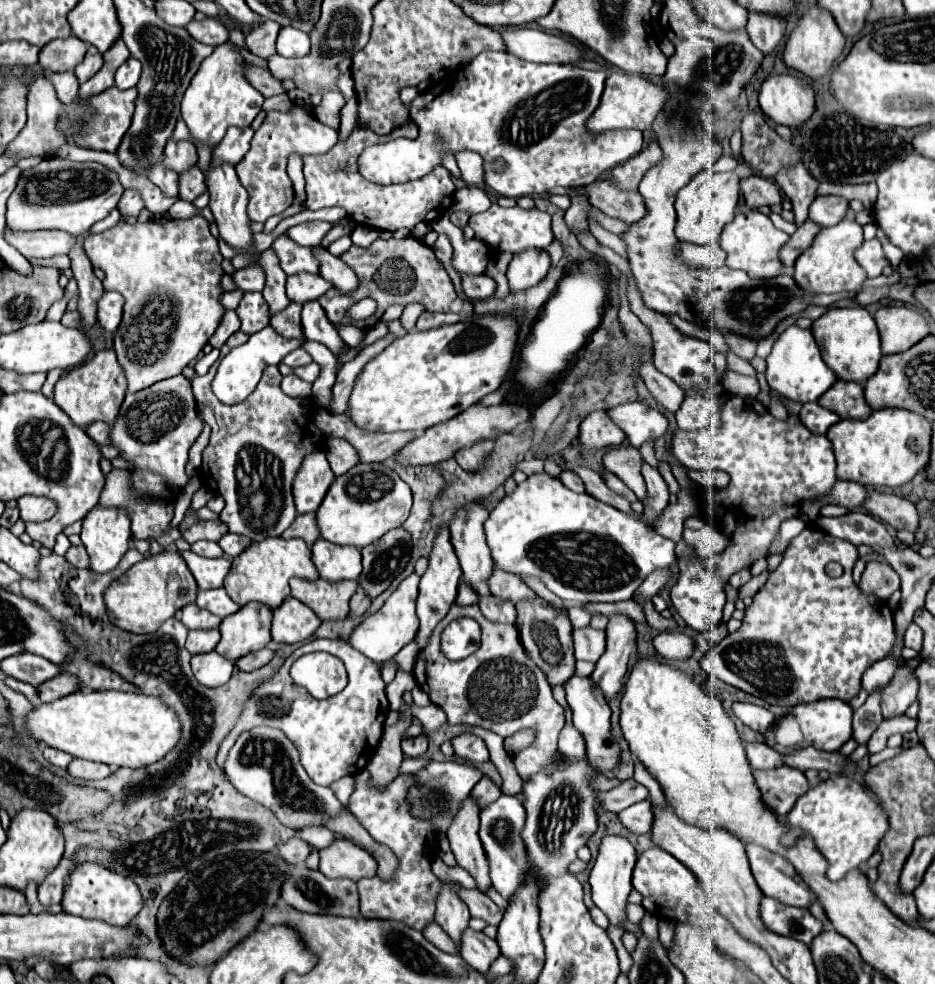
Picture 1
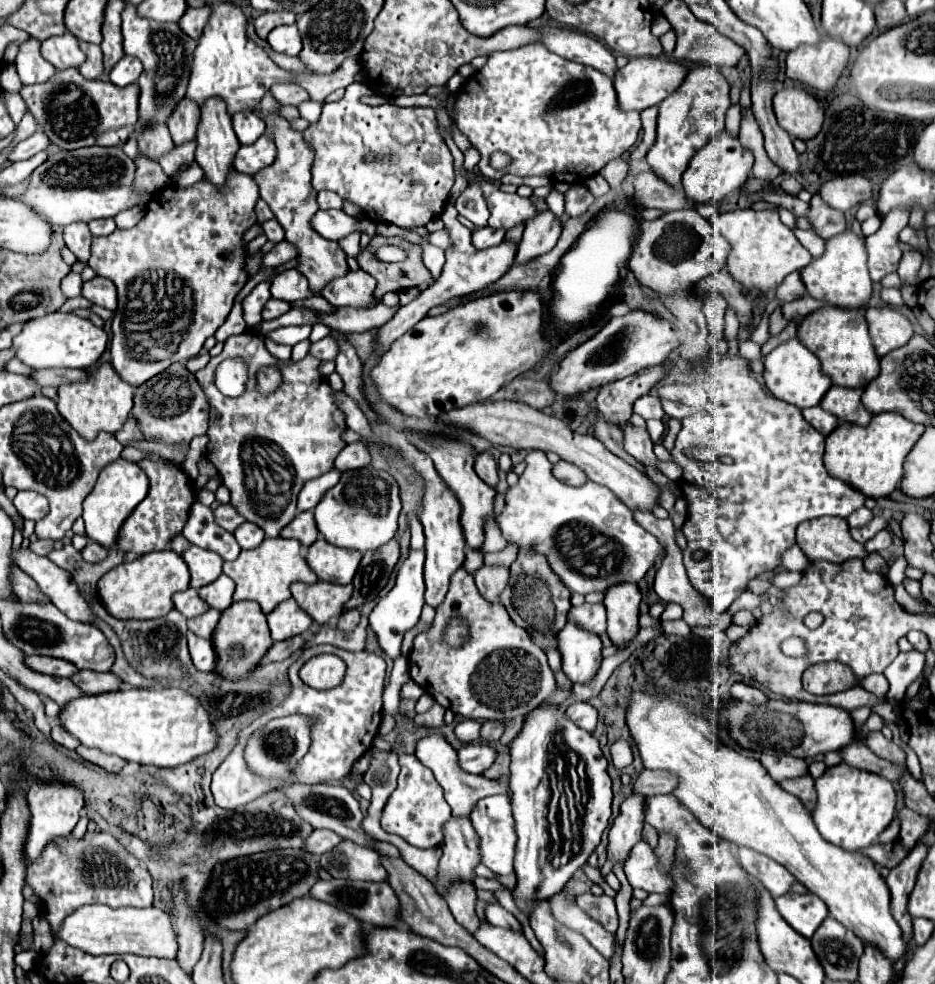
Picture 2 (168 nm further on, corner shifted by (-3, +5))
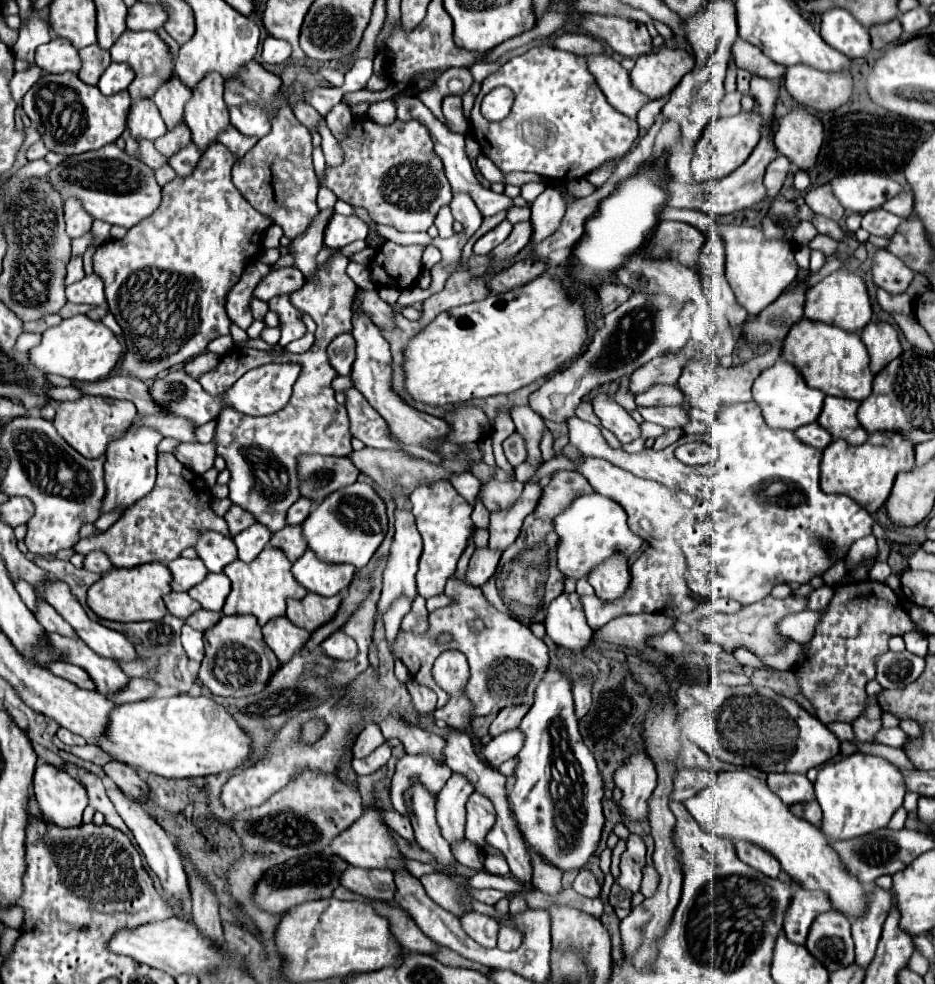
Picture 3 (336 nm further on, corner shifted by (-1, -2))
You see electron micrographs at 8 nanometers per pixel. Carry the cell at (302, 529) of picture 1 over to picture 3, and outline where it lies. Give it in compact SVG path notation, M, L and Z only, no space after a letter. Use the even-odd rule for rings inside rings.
M285 526L283 530L275 532L269 540L269 544L273 548L279 548L285 552L285 556L295 562L305 550L307 550L307 542L301 534L301 526Z

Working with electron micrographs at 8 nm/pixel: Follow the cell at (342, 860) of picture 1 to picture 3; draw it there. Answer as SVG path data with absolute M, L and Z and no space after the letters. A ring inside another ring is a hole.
M349 866L343 872L341 884L351 892L357 892L361 896L375 898L375 900L393 900L395 896L395 882L389 870Z

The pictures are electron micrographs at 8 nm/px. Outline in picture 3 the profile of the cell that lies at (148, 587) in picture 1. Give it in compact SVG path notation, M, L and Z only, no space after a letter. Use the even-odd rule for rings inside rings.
M151 562L137 568L113 568L103 574L87 590L87 606L105 620L115 622L137 622L137 620L159 620L167 614L163 596L171 592L171 572L165 564Z

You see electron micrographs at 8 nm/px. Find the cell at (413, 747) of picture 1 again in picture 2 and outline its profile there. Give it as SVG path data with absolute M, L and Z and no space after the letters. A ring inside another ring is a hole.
M435 703L427 713L423 713L423 715L417 715L413 721L415 721L415 725L417 727L429 727L429 729L439 729L439 727L443 727L445 725L445 721L443 721L443 715L445 715L445 709L439 705L439 703Z

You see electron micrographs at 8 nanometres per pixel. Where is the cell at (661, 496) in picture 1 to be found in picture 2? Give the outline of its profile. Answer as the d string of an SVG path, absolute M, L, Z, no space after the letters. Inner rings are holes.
M627 425L623 433L625 433L625 451L631 453L639 463L657 469L659 459L653 453L653 441L649 439L649 433L635 425Z

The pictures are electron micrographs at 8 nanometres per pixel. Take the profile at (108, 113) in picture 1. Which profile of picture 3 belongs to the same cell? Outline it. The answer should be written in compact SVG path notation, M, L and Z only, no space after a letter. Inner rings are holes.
M73 72L43 74L23 98L23 110L37 126L45 146L59 154L81 154L115 142L127 128L129 106L127 92L103 96L97 86L81 82Z

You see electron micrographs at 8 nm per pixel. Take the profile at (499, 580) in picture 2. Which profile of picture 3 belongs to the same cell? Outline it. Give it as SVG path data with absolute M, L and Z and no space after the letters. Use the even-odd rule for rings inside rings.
M477 546L473 556L471 556L471 562L469 562L467 582L471 582L473 586L485 584L493 576L499 558L501 558L499 550L491 550L489 546L485 546L485 548Z

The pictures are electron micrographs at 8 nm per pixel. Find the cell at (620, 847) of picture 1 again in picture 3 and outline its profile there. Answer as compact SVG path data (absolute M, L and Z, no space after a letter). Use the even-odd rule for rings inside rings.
M637 750L615 772L615 786L623 790L623 814L631 820L647 818L647 800L657 786L655 764L647 752Z

